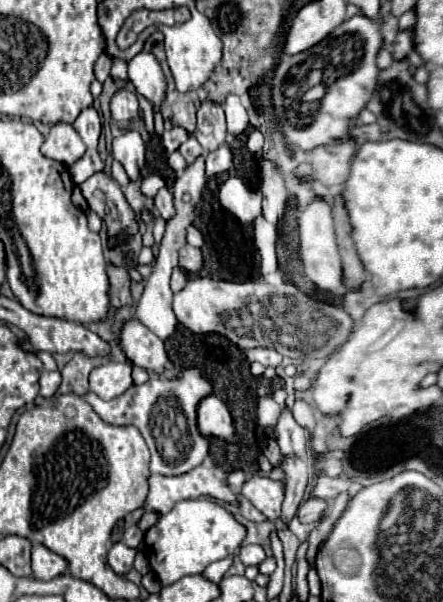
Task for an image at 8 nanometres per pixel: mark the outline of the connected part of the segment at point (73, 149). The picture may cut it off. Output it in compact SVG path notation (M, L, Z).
M66 122L54 124L42 144L42 154L46 158L58 160L66 166L76 162L84 154L84 150L86 150L86 146L84 146L82 138L74 130L74 126L66 124Z

